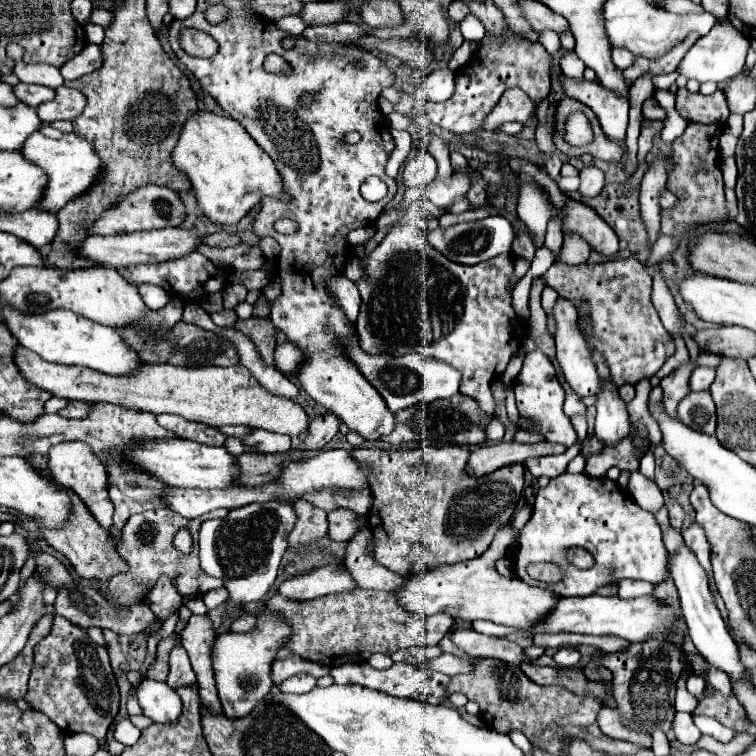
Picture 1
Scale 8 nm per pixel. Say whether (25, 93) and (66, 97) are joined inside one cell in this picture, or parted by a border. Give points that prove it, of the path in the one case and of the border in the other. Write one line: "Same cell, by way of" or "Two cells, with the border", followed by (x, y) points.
Two cells, with the border (37, 108), (41, 103), (52, 101), (55, 98), (55, 89)

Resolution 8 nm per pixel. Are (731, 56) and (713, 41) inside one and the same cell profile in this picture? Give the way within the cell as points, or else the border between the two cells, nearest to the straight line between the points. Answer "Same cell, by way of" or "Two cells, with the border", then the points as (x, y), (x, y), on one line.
Same cell, by way of (727, 43)

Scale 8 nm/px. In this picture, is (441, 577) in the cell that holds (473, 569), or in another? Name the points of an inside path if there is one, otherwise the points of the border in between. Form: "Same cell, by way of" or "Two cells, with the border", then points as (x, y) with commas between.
Same cell, by way of (457, 575)

